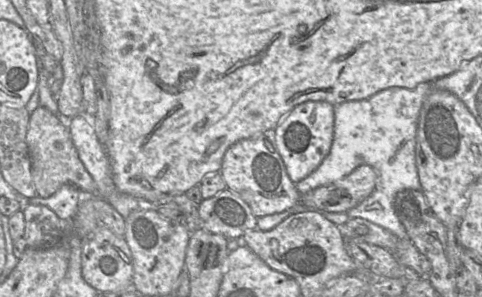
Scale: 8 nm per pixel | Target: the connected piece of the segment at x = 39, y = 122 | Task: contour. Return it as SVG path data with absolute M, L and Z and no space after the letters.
M41 105L30 114L26 142L31 157L32 178L39 197L50 197L67 183L76 186L83 196L97 196L97 185L80 160L71 138L69 132L71 120L72 118L56 115Z

